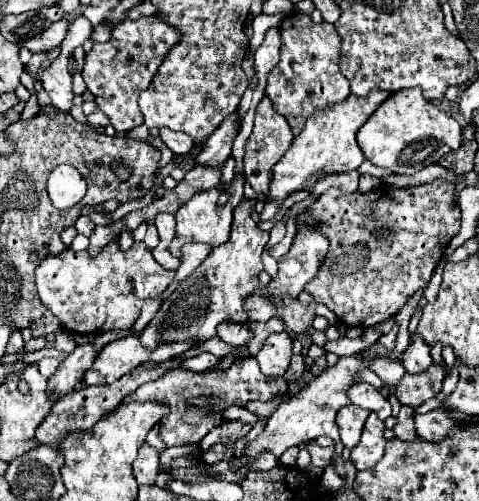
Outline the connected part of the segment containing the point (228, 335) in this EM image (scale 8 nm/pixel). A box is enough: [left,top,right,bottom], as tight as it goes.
[218,324,252,346]

